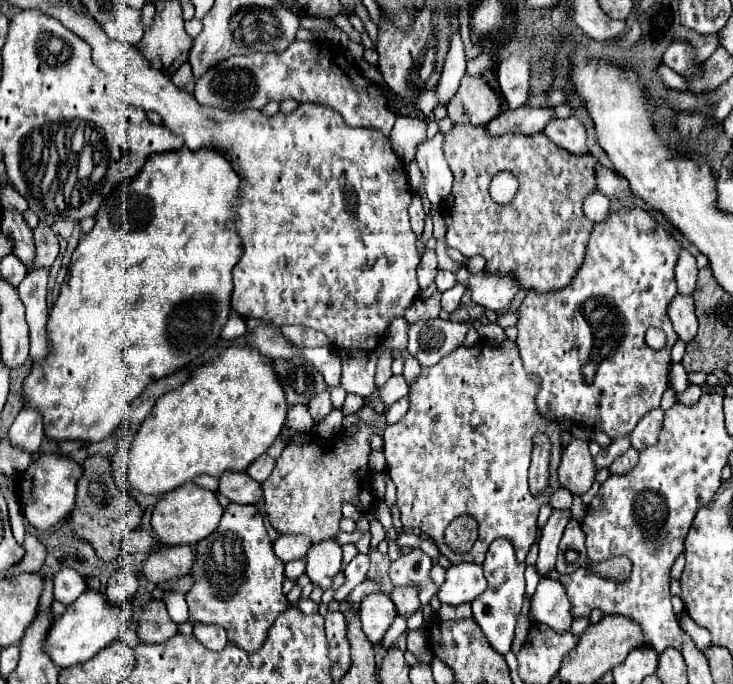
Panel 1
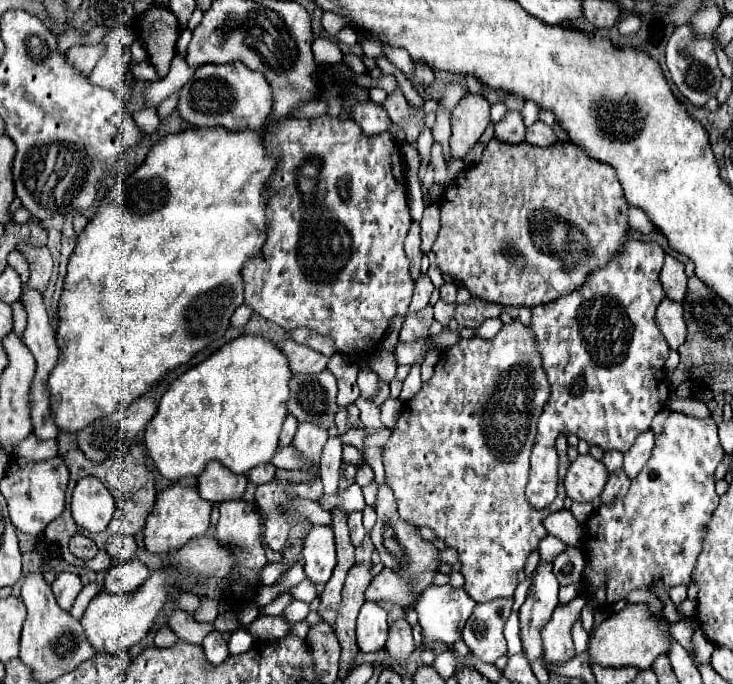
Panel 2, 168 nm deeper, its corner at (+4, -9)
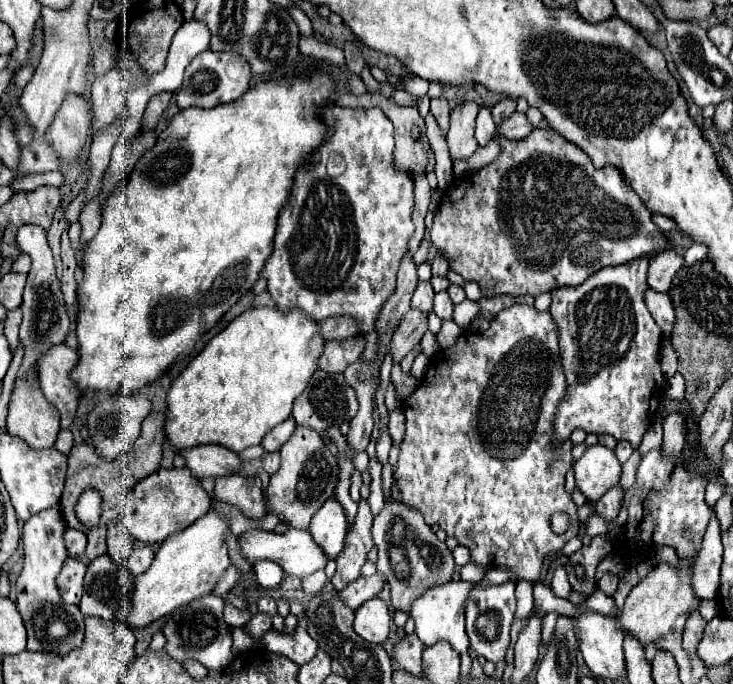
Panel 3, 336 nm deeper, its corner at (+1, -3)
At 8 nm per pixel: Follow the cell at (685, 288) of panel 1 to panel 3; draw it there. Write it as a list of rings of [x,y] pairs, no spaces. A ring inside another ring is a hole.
[[[674,250],[658,252],[656,256],[650,258],[648,276],[646,276],[648,286],[656,292],[666,292],[668,284],[672,284],[672,278],[676,276],[682,264],[684,264],[684,258],[678,252]]]

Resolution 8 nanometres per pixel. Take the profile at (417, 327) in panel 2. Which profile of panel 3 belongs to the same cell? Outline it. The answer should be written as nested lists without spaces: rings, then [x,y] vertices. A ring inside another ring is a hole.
[[[410,308],[404,314],[404,320],[400,320],[390,342],[392,362],[398,364],[422,340],[426,330],[428,330],[428,314]]]

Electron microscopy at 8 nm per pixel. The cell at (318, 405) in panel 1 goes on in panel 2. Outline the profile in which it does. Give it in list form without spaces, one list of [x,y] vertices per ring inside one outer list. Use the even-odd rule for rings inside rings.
[[[301,422],[297,428],[297,434],[293,438],[293,446],[313,464],[311,474],[319,468],[319,458],[321,458],[321,448],[327,442],[327,428],[321,428],[313,422]]]

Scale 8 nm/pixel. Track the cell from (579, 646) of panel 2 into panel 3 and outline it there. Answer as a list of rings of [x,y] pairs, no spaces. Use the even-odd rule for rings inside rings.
[[[562,564],[556,566],[552,582],[550,582],[550,588],[552,588],[554,596],[558,596],[558,598],[568,598],[568,594],[572,592],[572,588],[568,584],[568,578],[566,578],[566,570],[564,570]]]

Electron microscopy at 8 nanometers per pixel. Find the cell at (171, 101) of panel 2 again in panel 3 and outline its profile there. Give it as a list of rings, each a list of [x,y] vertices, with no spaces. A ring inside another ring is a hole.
[[[160,94],[160,96],[154,96],[144,112],[144,118],[142,118],[142,130],[154,130],[160,116],[164,114],[164,110],[168,108],[170,104],[170,98],[172,94]]]

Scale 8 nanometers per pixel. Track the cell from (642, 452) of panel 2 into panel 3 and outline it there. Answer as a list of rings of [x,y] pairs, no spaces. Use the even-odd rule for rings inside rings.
[[[634,452],[626,464],[622,464],[622,476],[620,476],[620,488],[628,492],[634,486],[636,480],[636,470],[640,464],[640,452]]]

